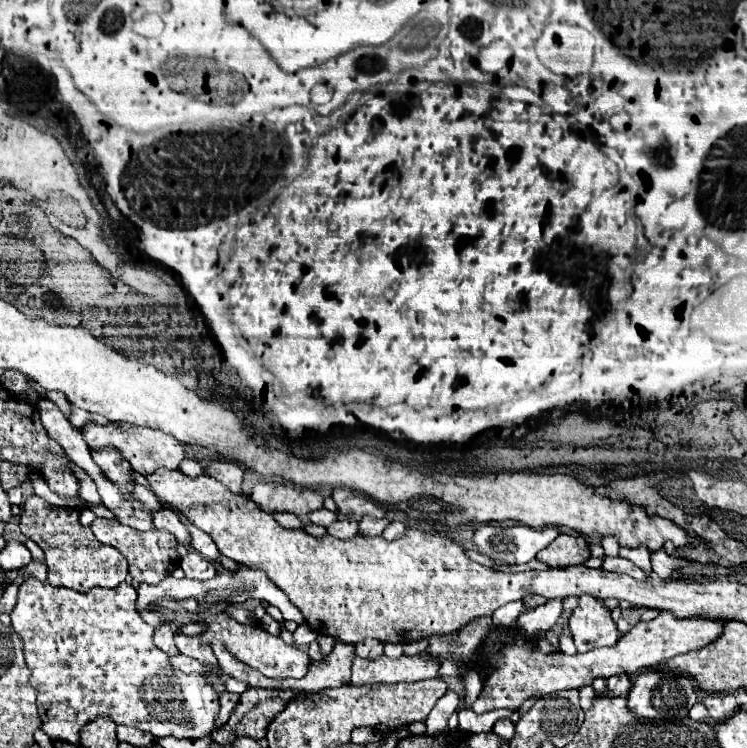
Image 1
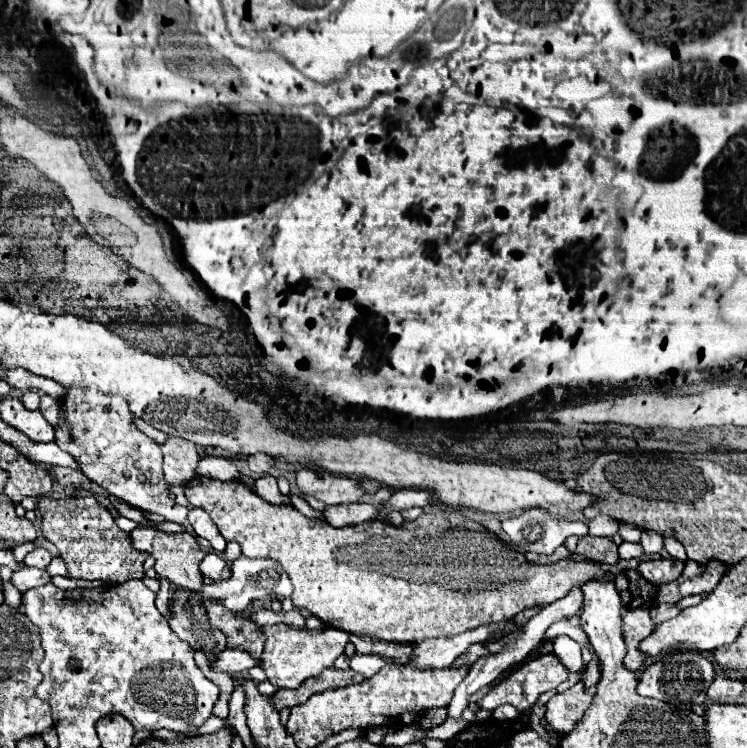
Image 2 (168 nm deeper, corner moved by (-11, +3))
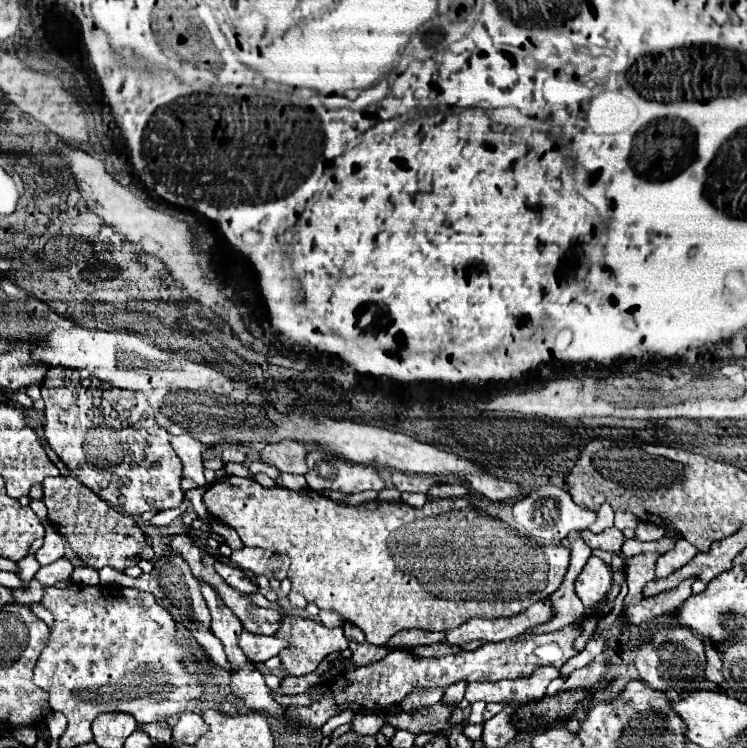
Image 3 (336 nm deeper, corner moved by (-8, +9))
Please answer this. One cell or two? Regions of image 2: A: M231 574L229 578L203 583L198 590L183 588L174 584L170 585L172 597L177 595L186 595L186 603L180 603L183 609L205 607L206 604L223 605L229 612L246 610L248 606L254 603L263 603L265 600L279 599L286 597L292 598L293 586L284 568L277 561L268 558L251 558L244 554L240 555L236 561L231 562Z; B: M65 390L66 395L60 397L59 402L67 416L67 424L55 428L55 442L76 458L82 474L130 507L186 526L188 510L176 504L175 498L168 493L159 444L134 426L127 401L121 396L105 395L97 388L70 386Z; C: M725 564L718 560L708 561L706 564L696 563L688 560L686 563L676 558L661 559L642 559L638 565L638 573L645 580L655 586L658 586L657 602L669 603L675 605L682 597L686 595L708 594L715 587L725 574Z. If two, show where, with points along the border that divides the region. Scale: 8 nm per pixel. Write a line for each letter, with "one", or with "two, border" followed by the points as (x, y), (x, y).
A: one
B: one
C: two, border (685, 563), (681, 573), (674, 580), (658, 586)

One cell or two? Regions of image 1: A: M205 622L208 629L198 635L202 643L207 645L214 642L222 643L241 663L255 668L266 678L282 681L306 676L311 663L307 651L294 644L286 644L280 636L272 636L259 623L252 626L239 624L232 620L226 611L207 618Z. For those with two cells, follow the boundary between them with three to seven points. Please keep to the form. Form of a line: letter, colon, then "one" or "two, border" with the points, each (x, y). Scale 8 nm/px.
A: one

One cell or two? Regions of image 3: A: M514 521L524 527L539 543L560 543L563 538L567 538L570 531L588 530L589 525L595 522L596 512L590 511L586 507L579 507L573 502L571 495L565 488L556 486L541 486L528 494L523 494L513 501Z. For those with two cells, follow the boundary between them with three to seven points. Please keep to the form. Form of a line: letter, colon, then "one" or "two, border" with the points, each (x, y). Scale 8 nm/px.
A: one

